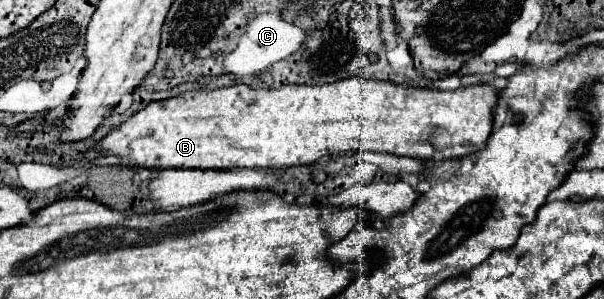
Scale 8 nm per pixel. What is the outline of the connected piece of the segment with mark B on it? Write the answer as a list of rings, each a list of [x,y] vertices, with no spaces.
[[[346,78],[334,84],[324,84],[324,86],[296,86],[296,84],[286,84],[280,88],[250,88],[244,84],[236,84],[230,88],[218,88],[210,92],[184,92],[178,94],[170,100],[162,102],[152,102],[144,110],[136,112],[130,116],[120,128],[112,130],[102,142],[100,150],[104,154],[114,154],[114,156],[126,156],[128,160],[136,162],[138,166],[144,168],[290,168],[290,166],[304,166],[312,164],[324,156],[334,156],[340,152],[350,152],[350,150],[372,150],[372,152],[386,152],[386,154],[396,154],[396,156],[410,156],[410,158],[420,158],[420,160],[446,160],[446,158],[462,158],[472,152],[478,152],[486,146],[488,134],[492,130],[492,110],[496,106],[498,92],[492,86],[468,86],[468,88],[458,88],[452,92],[440,92],[440,90],[422,90],[422,88],[410,88],[410,86],[400,86],[394,82],[380,82],[380,80],[368,80],[368,78]]]

